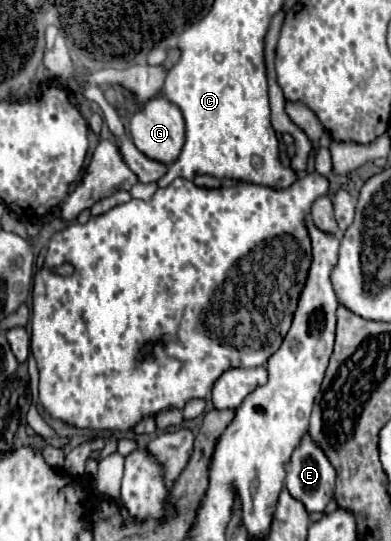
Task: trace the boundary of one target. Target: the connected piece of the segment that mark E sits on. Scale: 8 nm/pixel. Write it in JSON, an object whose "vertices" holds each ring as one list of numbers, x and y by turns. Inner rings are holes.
{"vertices":[[305,435,301,445,293,451,291,463,287,465,285,487,293,497,305,503,307,511,323,513,333,499,335,471,309,435]]}

